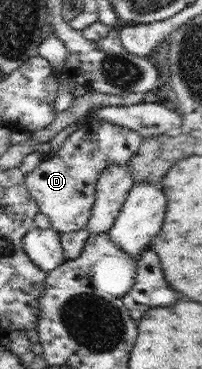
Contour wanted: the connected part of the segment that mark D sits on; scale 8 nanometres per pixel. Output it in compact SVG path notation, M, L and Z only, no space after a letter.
M106 120L88 121L70 134L56 155L42 154L42 161L25 174L25 184L38 203L39 211L48 216L52 229L60 233L87 227L96 199L96 180L108 164L126 164L140 147L143 137L132 129Z

